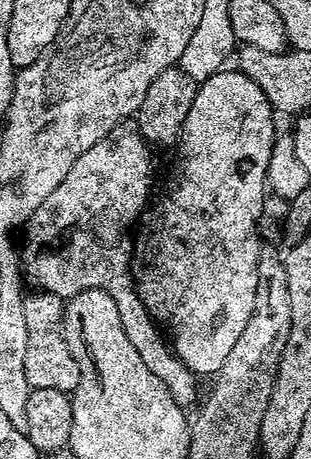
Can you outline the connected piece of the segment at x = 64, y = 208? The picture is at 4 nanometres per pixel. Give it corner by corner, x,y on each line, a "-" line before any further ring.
123,123
115,125
108,135
104,135
104,139
92,143
84,155
76,158
68,175
64,175
64,183
60,183
60,187
56,187
56,191
52,191
52,195
48,195
48,199
36,207
24,226
24,273
29,280
31,277
38,284
35,286
39,290
55,293
63,299
85,289
99,289
112,295
116,311
120,311
120,323
124,323
124,335
128,335
132,347
140,351
140,359
144,359
148,371
152,371
152,375
156,375
156,379
168,387
168,395
172,395
178,405
189,407
198,397
199,378
178,358
167,334
139,299
136,284
136,237
130,234
130,228
139,224
138,216
150,197
150,180
154,177
154,157
150,149
151,142
143,137
137,124

